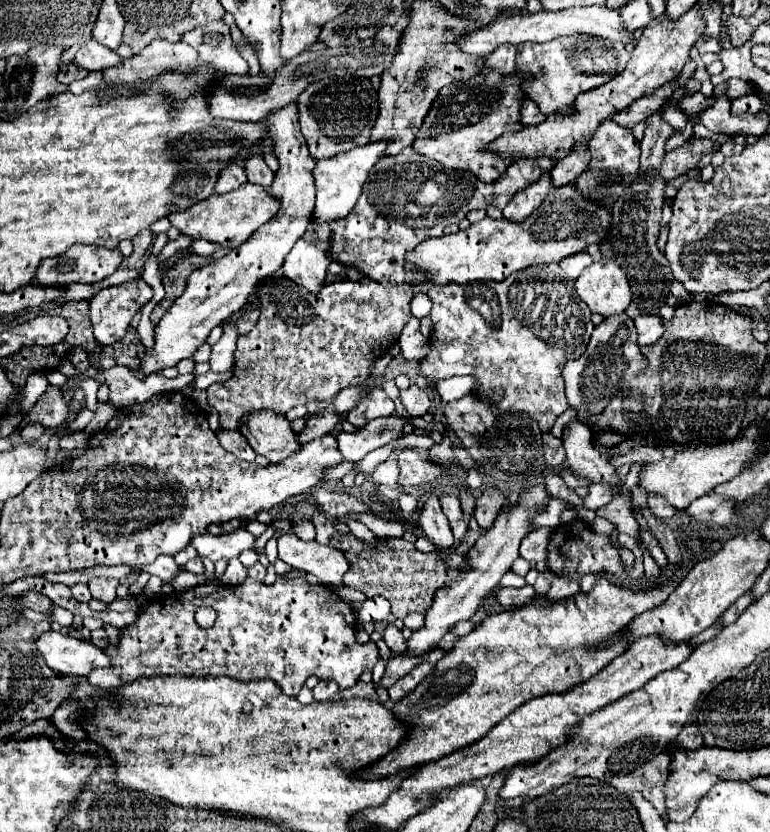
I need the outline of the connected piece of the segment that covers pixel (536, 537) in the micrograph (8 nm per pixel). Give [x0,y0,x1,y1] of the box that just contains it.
[520,528,552,564]

